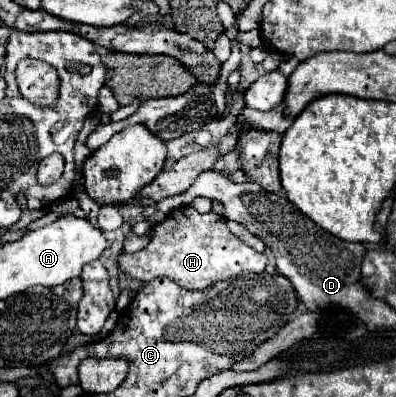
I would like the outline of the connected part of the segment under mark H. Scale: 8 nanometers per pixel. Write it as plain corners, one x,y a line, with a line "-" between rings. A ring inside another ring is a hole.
178,208
164,222
150,230
148,248
136,254
120,254
120,270
140,282
166,276
186,290
204,290
214,282
228,280
240,272
260,274
266,268
266,256
240,242
226,226
226,220
214,212
200,214
194,208

